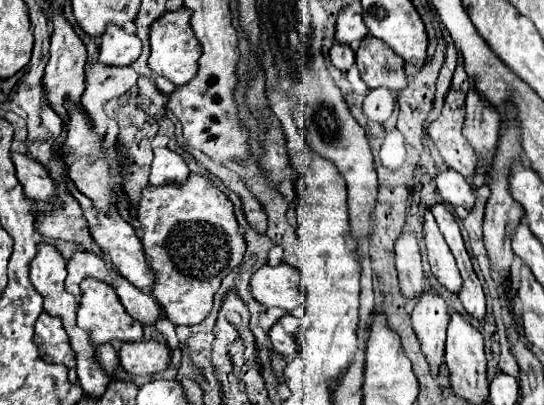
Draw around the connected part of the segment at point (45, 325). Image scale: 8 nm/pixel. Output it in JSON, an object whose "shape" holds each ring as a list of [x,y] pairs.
{"shape":[[[43,312],[35,323],[34,342],[41,344],[39,354],[43,360],[51,364],[63,364],[69,368],[69,372],[75,368],[76,372],[75,352],[69,344],[69,336],[63,332],[59,318]]]}

